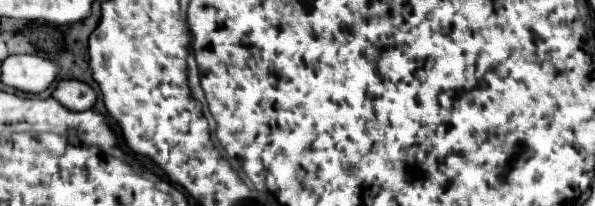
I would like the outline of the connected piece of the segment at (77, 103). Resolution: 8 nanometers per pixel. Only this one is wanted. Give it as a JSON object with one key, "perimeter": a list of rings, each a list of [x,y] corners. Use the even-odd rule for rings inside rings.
{"perimeter":[[[61,80],[53,92],[53,96],[69,110],[83,112],[93,108],[97,100],[97,92],[79,80]]]}

